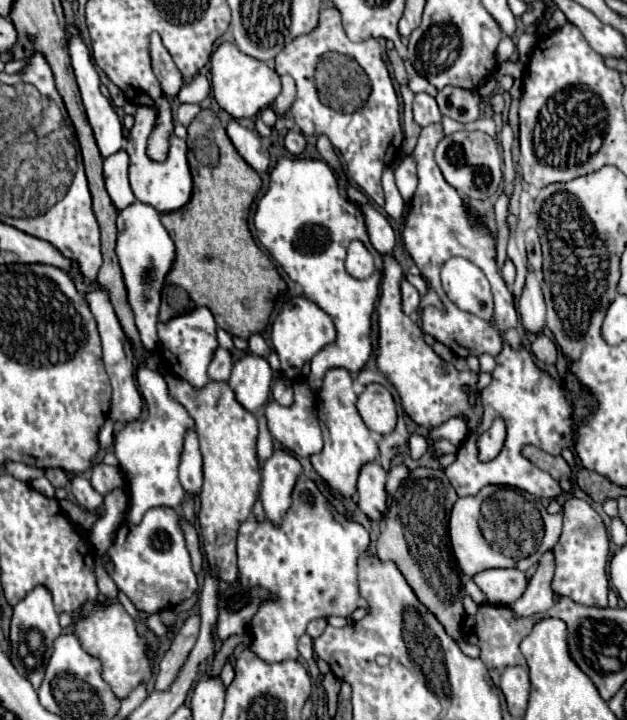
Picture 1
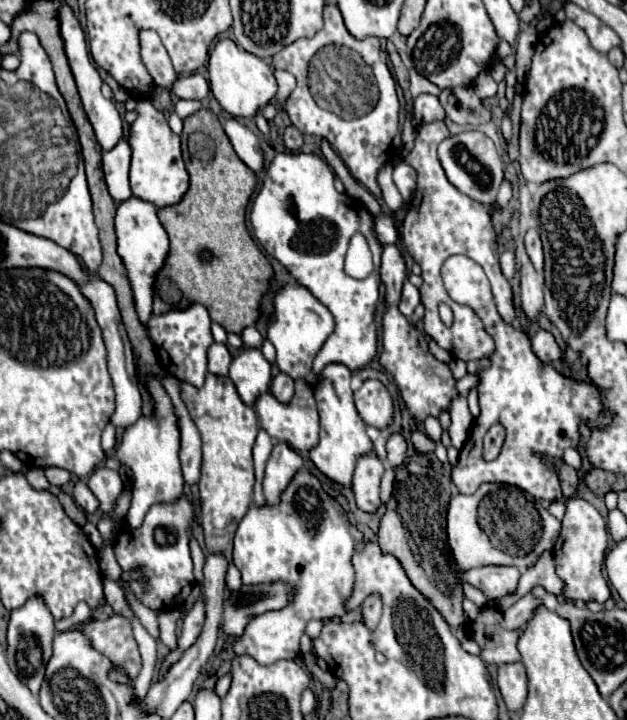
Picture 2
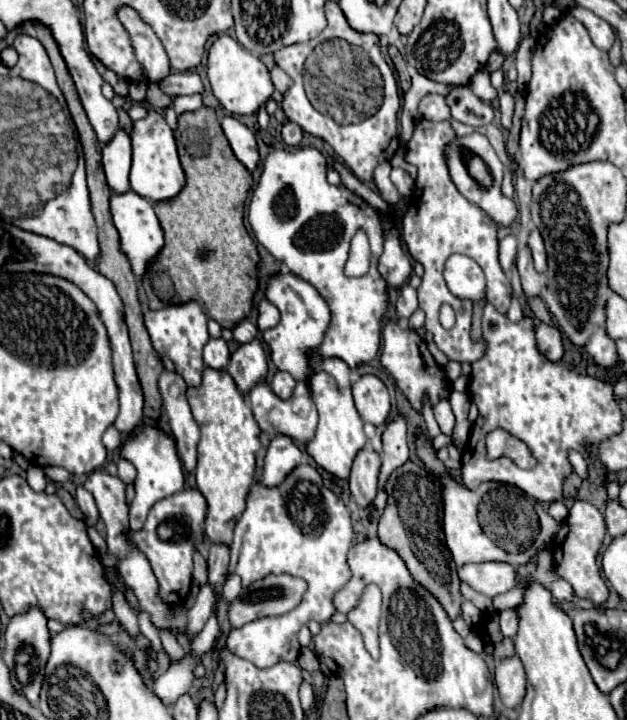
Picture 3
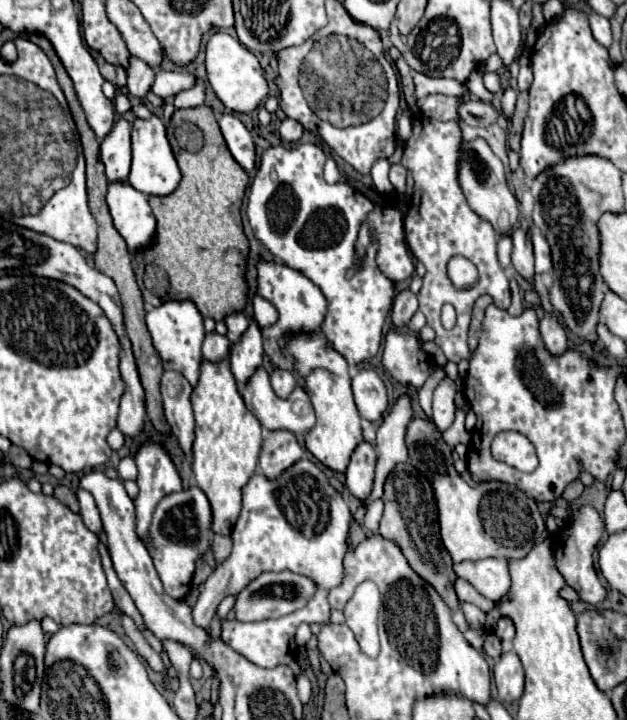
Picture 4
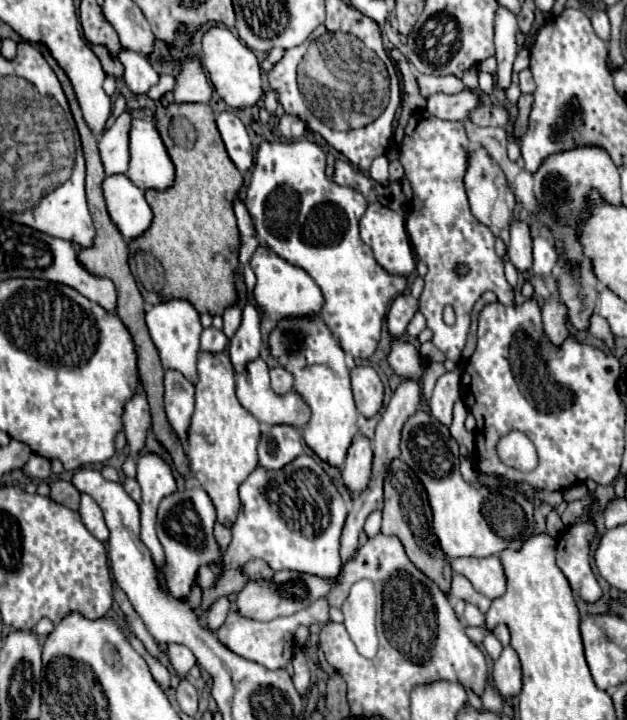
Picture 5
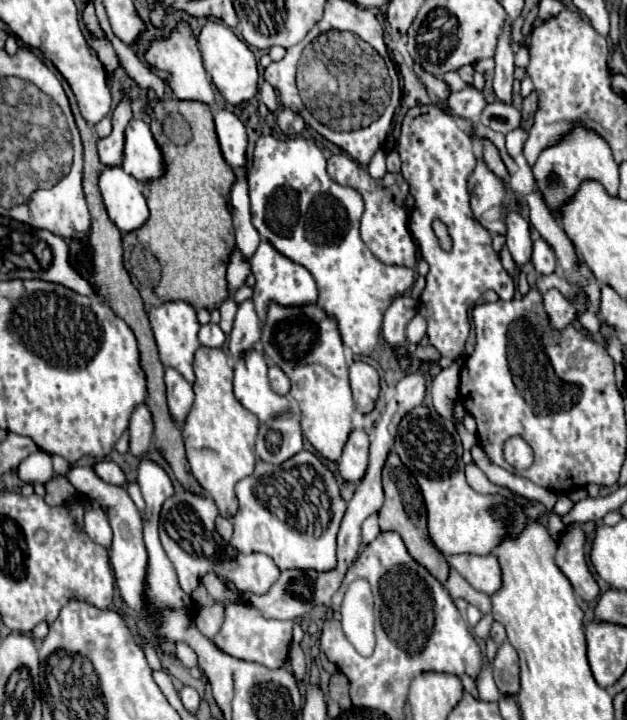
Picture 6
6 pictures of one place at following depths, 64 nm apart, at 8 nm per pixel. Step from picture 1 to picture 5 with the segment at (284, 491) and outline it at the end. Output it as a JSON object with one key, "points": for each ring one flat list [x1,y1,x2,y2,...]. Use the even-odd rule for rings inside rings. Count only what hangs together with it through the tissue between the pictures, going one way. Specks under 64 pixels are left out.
{"points":[[262,424,262,436,258,442,258,458,264,468,282,468,302,454,300,432,288,424]]}

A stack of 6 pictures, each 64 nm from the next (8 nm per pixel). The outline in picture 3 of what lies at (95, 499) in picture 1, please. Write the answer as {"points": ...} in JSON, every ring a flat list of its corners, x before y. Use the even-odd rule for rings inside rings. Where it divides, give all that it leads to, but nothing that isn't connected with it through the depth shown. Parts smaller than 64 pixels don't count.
{"points":[[78,486,76,488,76,502,84,514,84,522,86,526,94,528,96,522,98,522,98,508,96,508,96,502,94,502,94,496,84,488,84,486]]}

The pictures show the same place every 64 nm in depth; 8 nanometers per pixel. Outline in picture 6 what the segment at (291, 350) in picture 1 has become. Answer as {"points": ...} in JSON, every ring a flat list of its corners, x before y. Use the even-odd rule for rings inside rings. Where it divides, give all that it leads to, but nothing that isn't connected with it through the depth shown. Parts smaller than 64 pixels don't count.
{"points":[[262,240,256,254,250,258,250,266,252,266,252,274,256,278,256,286,254,286,254,296,252,296,252,302,256,306,256,312,258,312,258,318,264,320,264,312,268,308,268,302,274,300,278,304,308,304,308,302,316,302,318,298,318,290,316,290,316,282,312,278,312,274,292,262,290,258,286,258,284,254,280,254,268,240]]}

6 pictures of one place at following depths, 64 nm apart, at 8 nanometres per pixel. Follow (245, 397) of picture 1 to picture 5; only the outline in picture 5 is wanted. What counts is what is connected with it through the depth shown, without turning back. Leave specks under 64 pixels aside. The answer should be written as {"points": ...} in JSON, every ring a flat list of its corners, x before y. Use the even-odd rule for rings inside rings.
{"points":[[246,302,242,308,242,322,240,328,234,332,228,344,228,354,234,364,234,370,240,372,248,360,254,360,260,354,262,334,260,334,260,316,252,302]]}

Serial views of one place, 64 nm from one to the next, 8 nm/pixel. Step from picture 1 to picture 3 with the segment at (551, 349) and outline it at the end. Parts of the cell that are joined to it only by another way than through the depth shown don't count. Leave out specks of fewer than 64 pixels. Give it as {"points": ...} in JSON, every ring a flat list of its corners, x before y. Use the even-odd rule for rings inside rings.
{"points":[[540,322,536,328,536,342,540,352,548,358,548,360,560,360,564,356,564,336,556,326,544,324]]}

